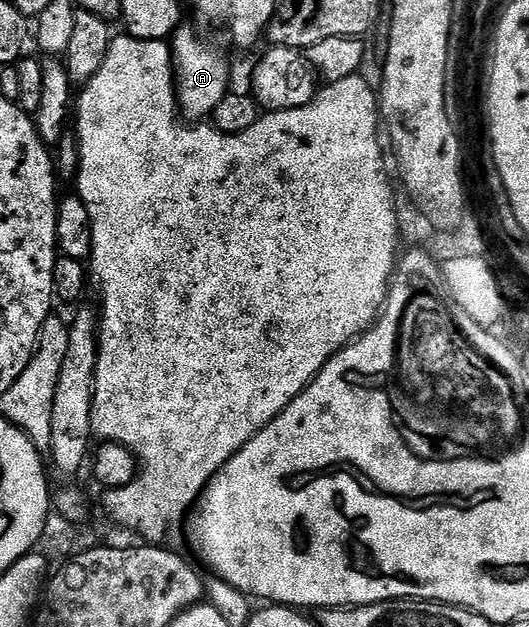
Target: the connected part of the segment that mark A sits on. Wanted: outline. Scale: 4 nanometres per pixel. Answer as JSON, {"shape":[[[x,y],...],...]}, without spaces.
{"shape":[[[187,26],[178,27],[169,40],[171,69],[175,76],[175,101],[184,120],[203,121],[213,113],[213,109],[217,109],[221,97],[227,95],[232,86],[231,71],[227,68],[226,57]]]}

